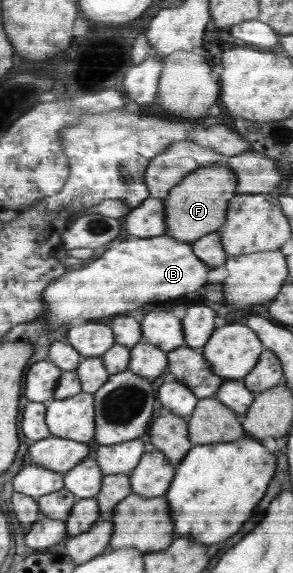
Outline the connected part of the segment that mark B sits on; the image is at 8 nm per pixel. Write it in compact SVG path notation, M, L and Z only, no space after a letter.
M168 235L155 237L132 237L129 241L115 243L109 247L101 257L97 257L93 263L87 263L87 267L79 267L73 271L67 271L63 277L59 276L55 283L45 289L45 300L49 311L44 319L46 324L43 328L59 329L60 327L71 328L81 323L101 321L105 317L114 317L127 314L134 309L142 308L149 301L165 301L179 295L185 295L189 291L199 289L207 283L208 265L201 263L195 253L191 251L192 245L180 240L168 237Z

